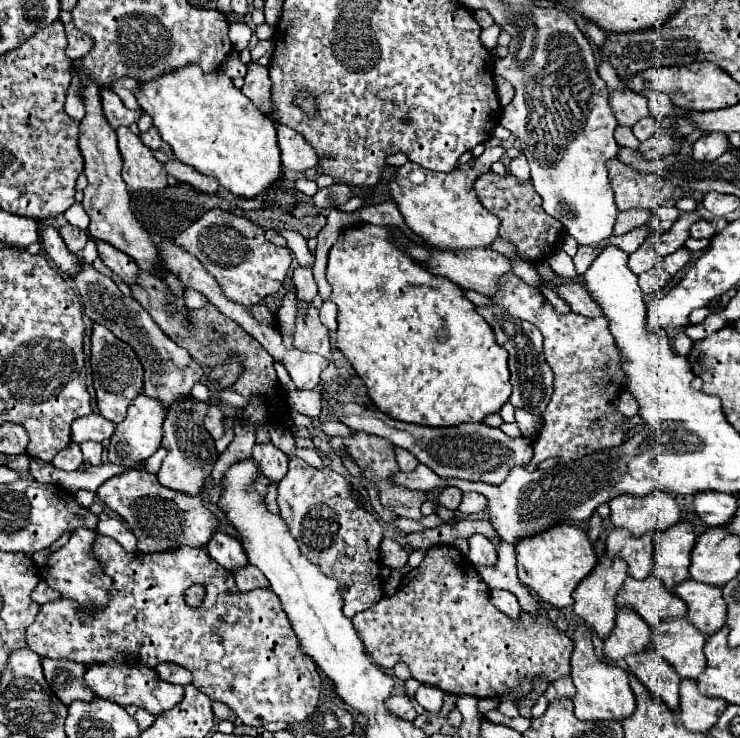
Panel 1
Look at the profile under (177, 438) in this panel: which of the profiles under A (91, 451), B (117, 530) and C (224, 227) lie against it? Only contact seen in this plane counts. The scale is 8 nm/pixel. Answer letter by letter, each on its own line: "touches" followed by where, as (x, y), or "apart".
A: apart
B: apart
C: apart

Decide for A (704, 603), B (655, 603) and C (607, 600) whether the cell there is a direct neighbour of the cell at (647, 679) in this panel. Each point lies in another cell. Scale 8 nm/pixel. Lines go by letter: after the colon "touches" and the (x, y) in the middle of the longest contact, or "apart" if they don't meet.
A: apart
B: apart
C: apart

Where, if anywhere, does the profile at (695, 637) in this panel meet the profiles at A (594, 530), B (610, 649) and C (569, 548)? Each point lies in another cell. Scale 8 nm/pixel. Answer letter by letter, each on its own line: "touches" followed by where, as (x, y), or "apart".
A: apart
B: touches (651, 637)
C: apart

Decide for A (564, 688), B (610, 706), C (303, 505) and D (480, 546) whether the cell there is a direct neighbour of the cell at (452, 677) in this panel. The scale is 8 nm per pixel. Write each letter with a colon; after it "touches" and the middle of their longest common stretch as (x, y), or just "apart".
A: touches (559, 679)
B: touches (572, 653)
C: touches (368, 608)
D: touches (471, 562)

